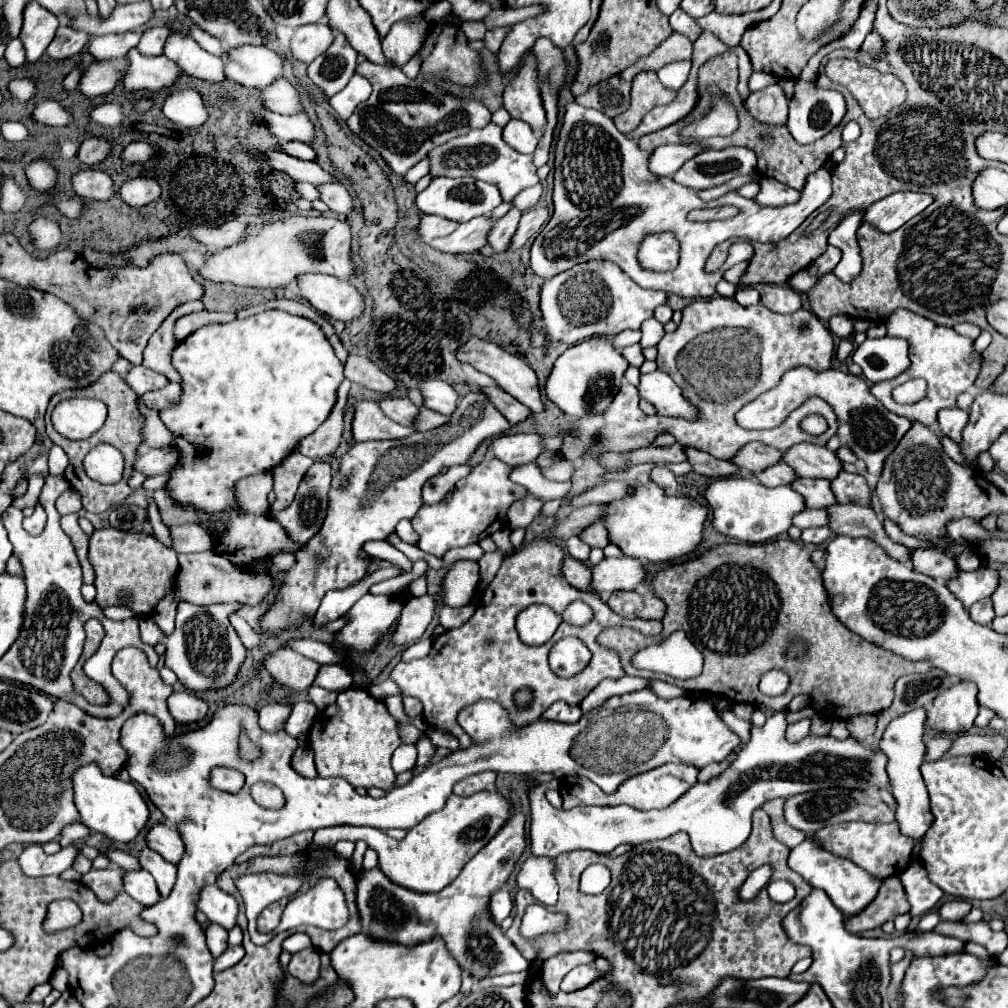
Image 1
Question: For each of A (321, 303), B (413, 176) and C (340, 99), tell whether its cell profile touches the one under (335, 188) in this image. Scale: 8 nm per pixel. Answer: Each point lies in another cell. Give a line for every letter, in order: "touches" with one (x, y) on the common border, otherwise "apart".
A: apart
B: apart
C: apart

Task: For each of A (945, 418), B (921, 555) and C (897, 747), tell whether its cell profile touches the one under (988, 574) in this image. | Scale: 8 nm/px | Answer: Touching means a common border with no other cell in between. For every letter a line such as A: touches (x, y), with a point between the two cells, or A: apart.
A: apart
B: touches (952, 576)
C: apart

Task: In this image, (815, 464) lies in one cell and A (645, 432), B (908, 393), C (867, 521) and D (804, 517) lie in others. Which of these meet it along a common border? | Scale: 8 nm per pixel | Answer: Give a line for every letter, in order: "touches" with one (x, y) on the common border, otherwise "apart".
A: touches (804, 441)
B: apart
C: apart
D: apart

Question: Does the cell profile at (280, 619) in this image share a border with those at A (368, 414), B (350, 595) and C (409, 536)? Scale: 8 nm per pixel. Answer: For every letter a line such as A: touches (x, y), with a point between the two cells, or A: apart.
A: touches (385, 439)
B: touches (338, 589)
C: touches (399, 521)

